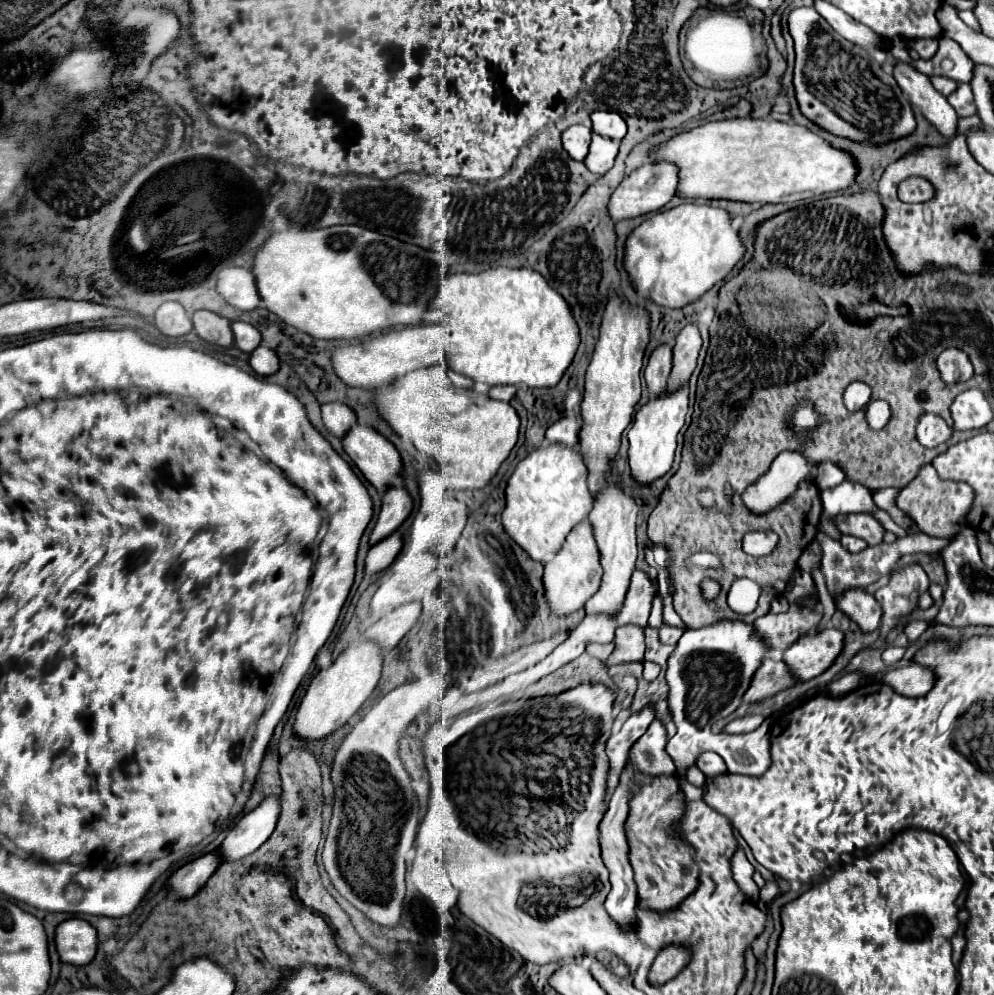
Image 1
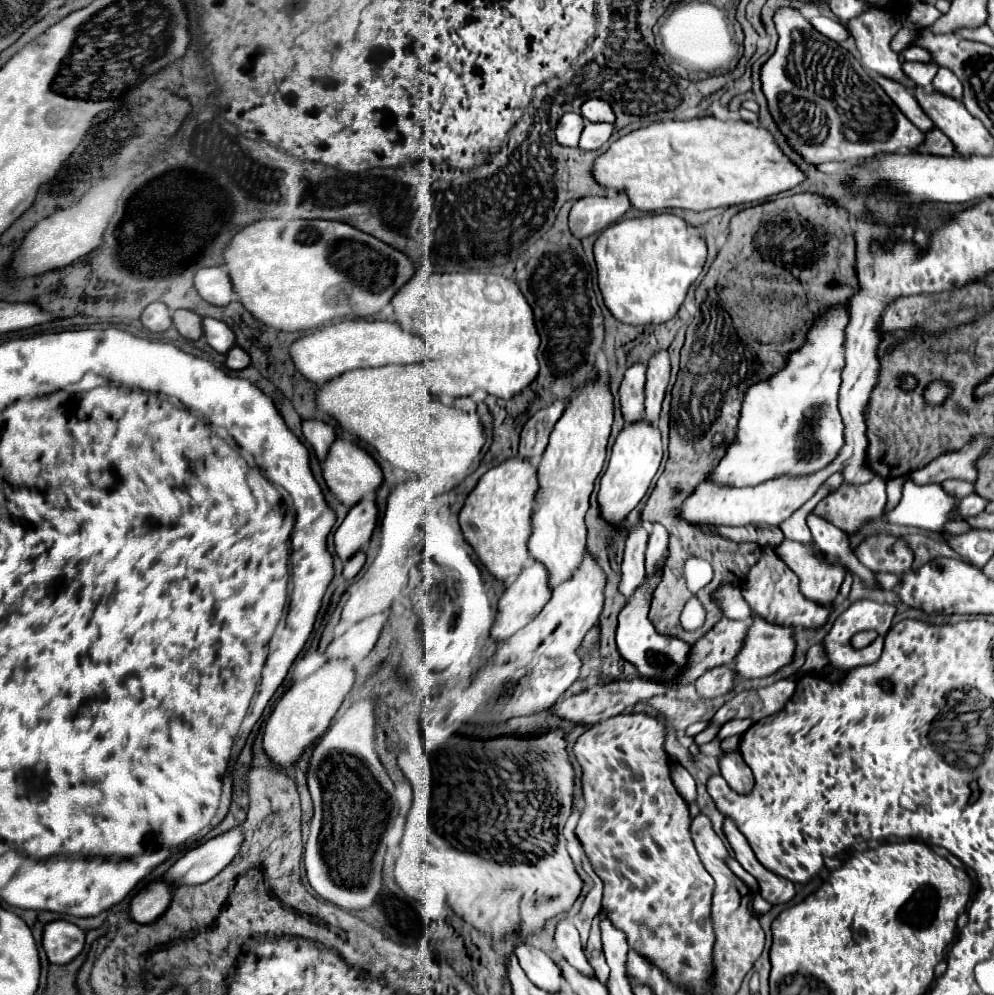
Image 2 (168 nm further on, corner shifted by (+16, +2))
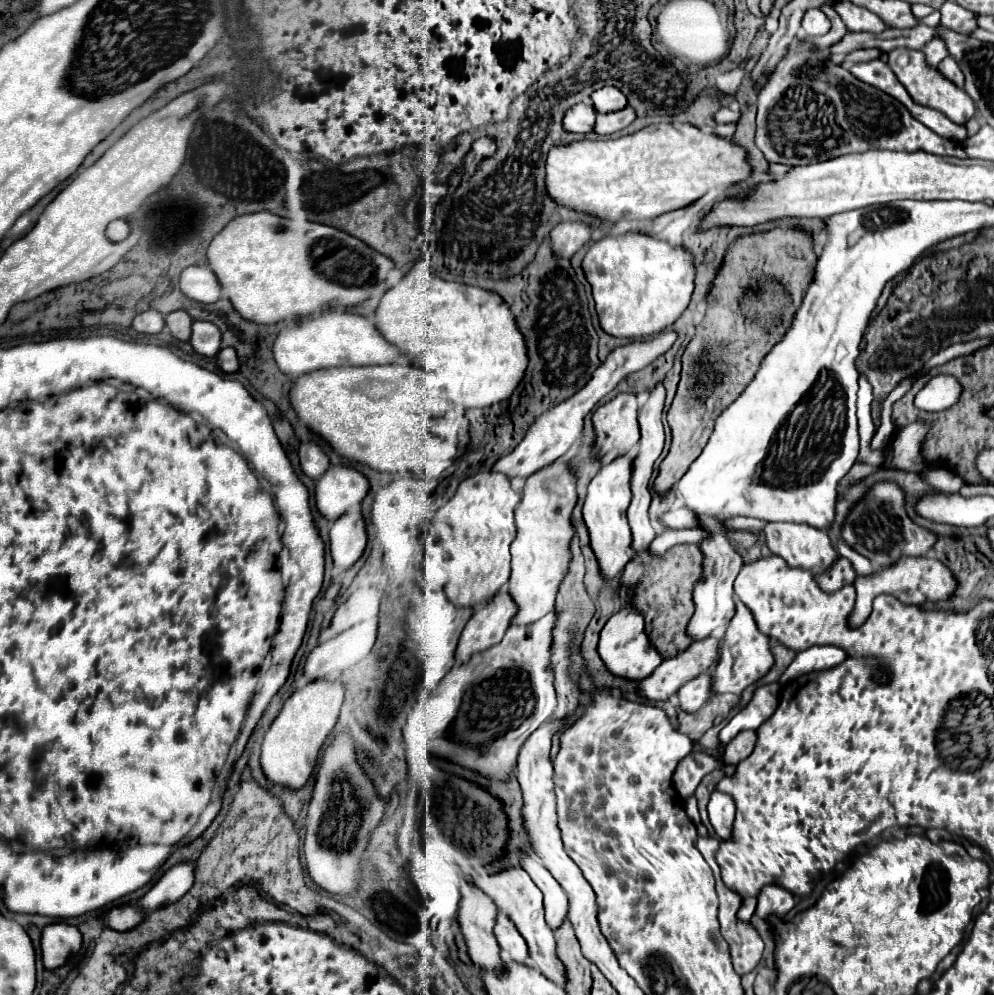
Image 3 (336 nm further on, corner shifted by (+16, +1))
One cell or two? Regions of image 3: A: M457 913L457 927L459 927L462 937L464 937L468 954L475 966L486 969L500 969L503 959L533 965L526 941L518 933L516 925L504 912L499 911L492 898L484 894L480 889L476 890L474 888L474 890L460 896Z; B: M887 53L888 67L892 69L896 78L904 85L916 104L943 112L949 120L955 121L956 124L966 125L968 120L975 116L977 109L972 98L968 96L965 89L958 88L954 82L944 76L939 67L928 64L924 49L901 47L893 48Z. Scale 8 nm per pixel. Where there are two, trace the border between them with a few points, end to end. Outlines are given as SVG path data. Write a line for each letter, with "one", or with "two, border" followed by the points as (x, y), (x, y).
A: two, border (498, 910), (492, 923), (492, 935), (499, 947), (499, 954), (502, 959)
B: one

